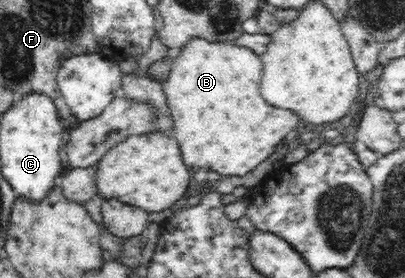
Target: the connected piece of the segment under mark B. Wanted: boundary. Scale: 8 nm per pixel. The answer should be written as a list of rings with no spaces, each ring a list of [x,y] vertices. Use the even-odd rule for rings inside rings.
[[[192,37],[182,47],[182,52],[172,60],[172,70],[161,83],[166,103],[174,121],[174,130],[167,131],[179,146],[183,161],[197,169],[212,169],[220,176],[244,176],[271,156],[302,120],[292,109],[276,108],[270,105],[260,92],[264,65],[262,60],[244,46],[224,41],[209,41],[204,37]]]

